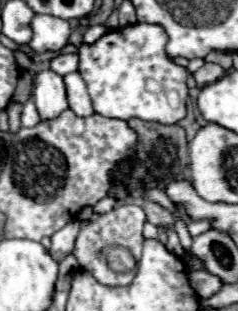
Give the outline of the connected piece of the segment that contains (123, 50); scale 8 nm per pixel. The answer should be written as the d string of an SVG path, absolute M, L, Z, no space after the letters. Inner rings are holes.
M135 23L127 25L117 31L105 33L99 41L93 45L79 45L79 73L85 79L89 87L89 95L93 101L95 113L103 117L115 117L115 119L131 119L139 117L143 121L159 121L173 125L179 119L185 117L185 101L187 101L187 69L175 65L167 55L165 55L165 43L167 43L167 33L159 25L149 25L149 23Z

